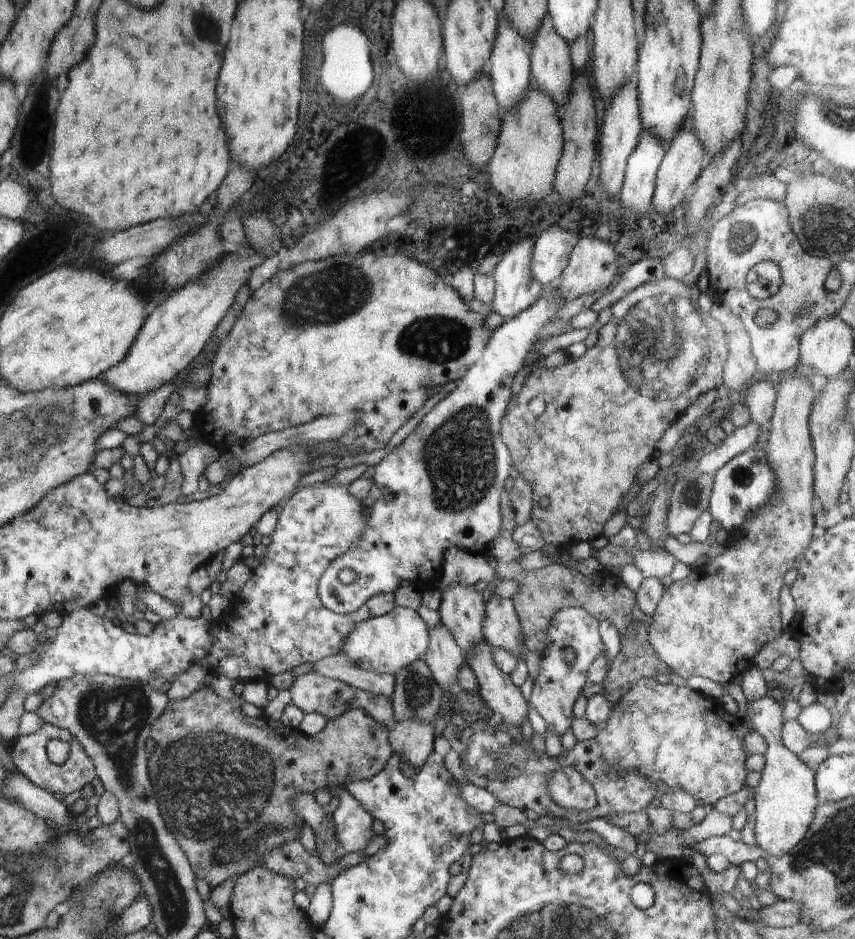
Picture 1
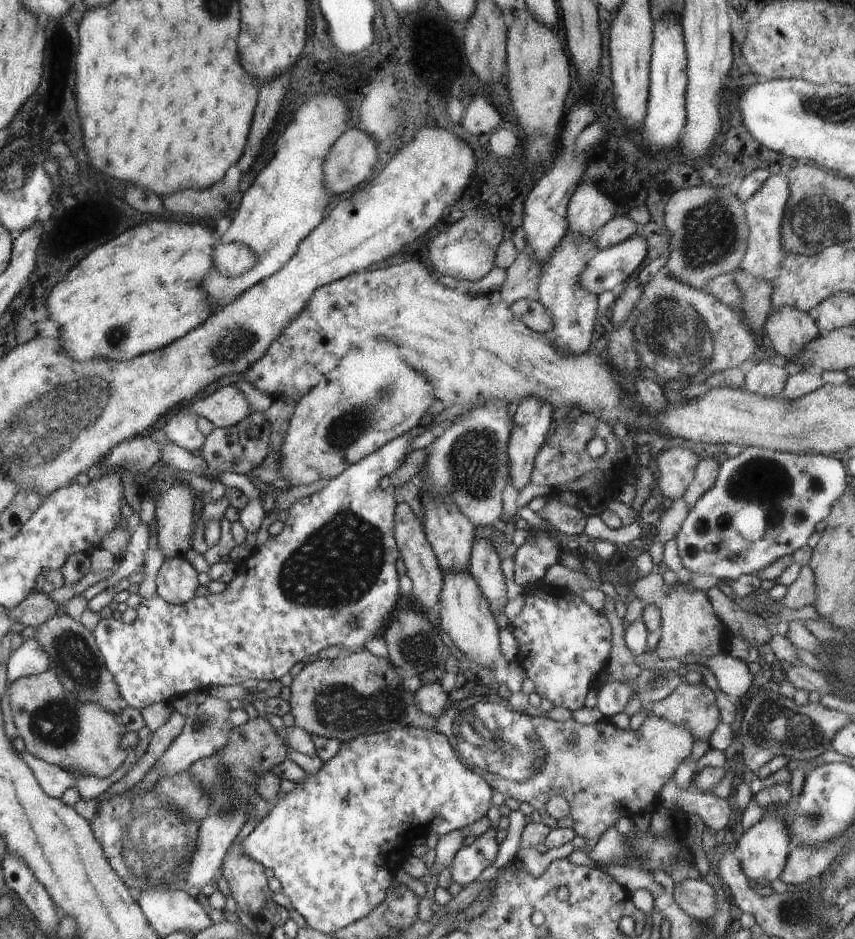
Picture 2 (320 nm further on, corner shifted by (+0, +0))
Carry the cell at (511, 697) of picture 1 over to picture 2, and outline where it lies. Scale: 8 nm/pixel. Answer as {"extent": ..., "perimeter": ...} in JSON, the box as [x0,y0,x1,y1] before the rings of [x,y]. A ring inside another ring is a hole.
{"extent":[437,571,508,670],"perimeter":[[[446,571],[443,573],[443,585],[437,602],[437,624],[450,636],[454,644],[471,660],[480,665],[488,665],[492,670],[508,667],[499,650],[499,628],[493,617],[483,590],[469,571]]]}

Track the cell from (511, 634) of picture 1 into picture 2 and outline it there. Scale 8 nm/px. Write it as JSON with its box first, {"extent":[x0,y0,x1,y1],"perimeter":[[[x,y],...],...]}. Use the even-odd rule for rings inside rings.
{"extent":[468,537,507,616],"perimeter":[[[478,537],[473,540],[468,571],[483,590],[493,616],[504,610],[507,602],[505,577],[500,569],[501,560],[488,539]]]}

